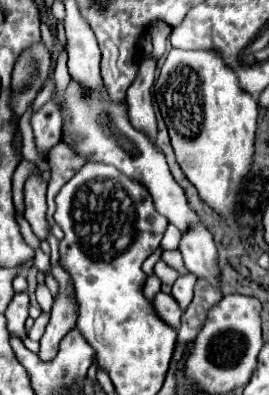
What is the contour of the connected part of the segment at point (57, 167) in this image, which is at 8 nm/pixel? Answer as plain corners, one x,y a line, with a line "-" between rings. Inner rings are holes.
64,142
56,144
54,148
50,148
48,154
46,154
46,160
48,160
48,164
50,164
50,182
47,188
46,199
48,206
48,223
51,230
55,224
53,215
56,211
56,194
60,192
60,188
64,186
64,182
68,182
68,180
76,174
76,170
80,170
80,168
84,166
86,160
82,160
82,158
76,156
76,154
72,154
72,150
70,150

